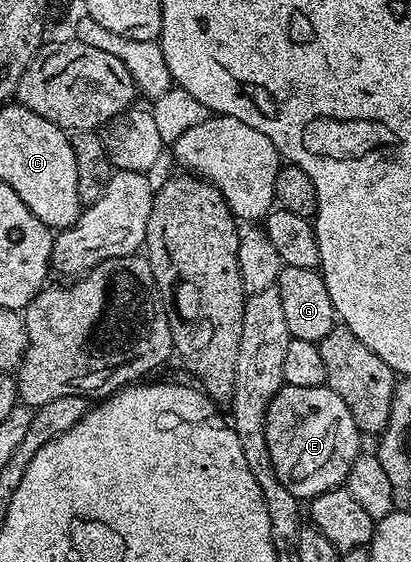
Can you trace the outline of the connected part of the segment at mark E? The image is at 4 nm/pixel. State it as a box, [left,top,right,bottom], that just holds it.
[266,385,363,501]

